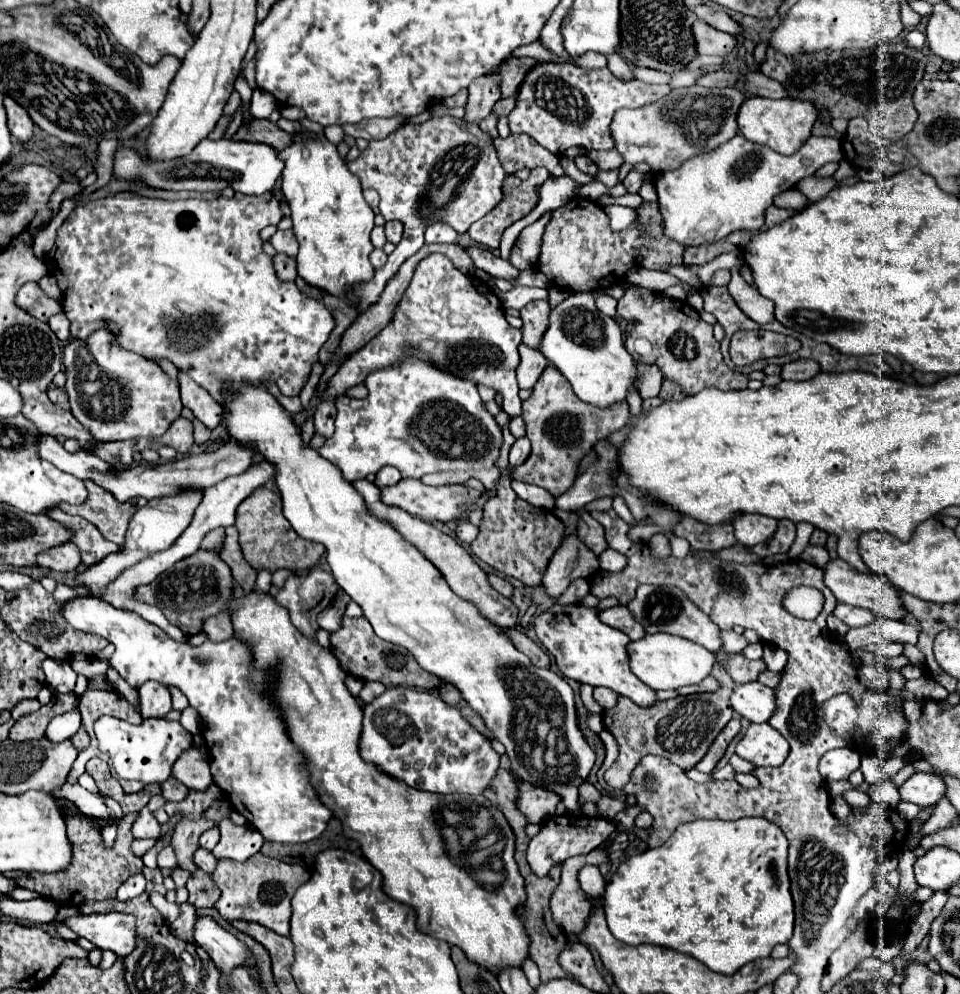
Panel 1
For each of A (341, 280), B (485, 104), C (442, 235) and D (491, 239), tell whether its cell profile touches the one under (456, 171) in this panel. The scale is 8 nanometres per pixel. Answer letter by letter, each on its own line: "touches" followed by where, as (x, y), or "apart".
A: touches (358, 283)
B: touches (470, 123)
C: touches (437, 222)
D: touches (494, 207)

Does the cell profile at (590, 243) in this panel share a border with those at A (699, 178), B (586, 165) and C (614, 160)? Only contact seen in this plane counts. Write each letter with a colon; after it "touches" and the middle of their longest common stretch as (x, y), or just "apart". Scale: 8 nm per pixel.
A: touches (664, 228)
B: apart
C: apart

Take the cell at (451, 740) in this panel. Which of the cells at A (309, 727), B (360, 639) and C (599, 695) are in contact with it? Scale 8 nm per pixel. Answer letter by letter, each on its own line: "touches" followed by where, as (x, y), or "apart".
A: touches (394, 777)
B: touches (413, 687)
C: apart

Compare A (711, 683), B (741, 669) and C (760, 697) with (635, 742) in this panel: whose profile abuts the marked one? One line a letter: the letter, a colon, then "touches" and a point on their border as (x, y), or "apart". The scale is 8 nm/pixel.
A: touches (703, 692)
B: touches (731, 678)
C: touches (730, 701)

